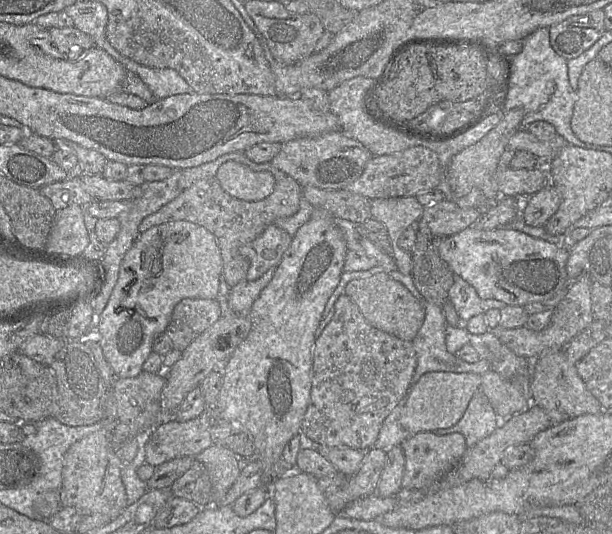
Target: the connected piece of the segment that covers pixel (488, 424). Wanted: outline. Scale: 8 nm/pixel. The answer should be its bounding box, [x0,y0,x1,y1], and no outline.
[436,389,500,448]

